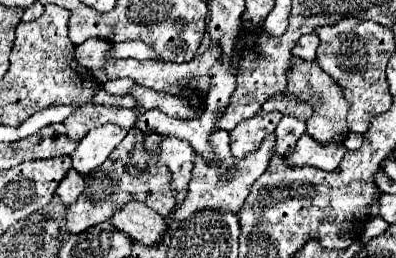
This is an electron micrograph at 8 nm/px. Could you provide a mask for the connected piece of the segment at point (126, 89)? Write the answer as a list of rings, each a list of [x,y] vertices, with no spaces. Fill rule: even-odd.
[[[118,78],[107,81],[106,85],[104,85],[104,89],[110,94],[125,96],[130,92],[133,84],[134,82],[129,78]]]

